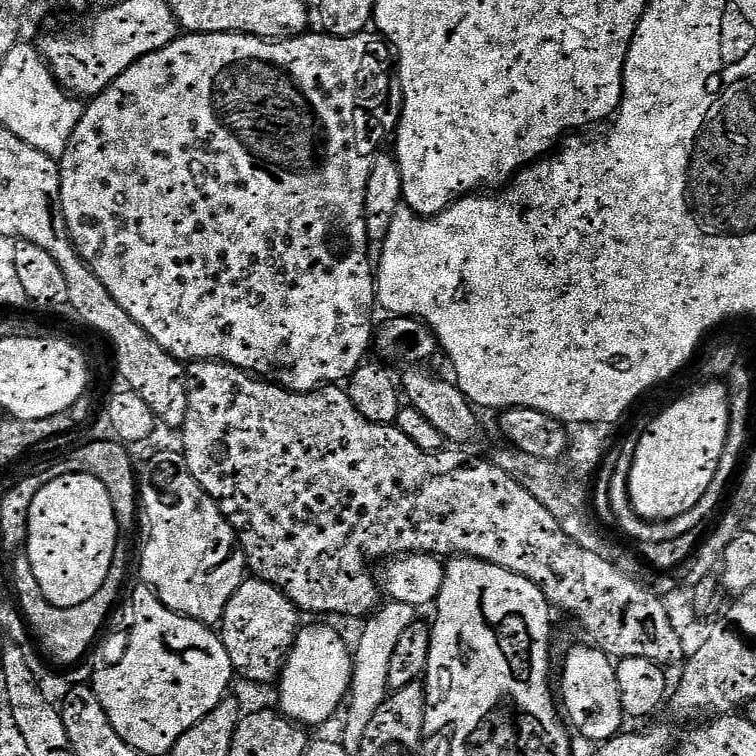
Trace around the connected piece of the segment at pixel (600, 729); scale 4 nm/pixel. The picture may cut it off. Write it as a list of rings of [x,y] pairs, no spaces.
[[[584,644],[569,650],[568,657],[564,660],[564,669],[560,672],[558,696],[562,701],[567,723],[573,729],[576,727],[588,740],[605,742],[618,736],[625,727],[623,724],[626,723],[622,694],[618,690],[616,664],[613,657],[607,656],[600,648]]]

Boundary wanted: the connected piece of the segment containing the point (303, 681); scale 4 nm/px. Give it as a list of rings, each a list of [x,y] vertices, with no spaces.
[[[343,635],[336,639],[336,656],[294,656],[288,654],[284,669],[280,671],[279,711],[301,726],[324,724],[349,699],[352,682],[354,652],[348,649]]]

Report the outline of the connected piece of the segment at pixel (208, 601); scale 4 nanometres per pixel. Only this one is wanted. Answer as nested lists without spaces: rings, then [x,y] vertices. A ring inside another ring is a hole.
[[[179,451],[156,452],[144,468],[142,464],[138,472],[138,504],[142,509],[142,532],[144,528],[148,535],[140,552],[141,581],[170,610],[209,626],[219,625],[230,598],[246,578],[244,552],[230,522],[190,474]],[[162,474],[164,516],[160,516],[160,494],[156,492],[156,476],[162,478]]]

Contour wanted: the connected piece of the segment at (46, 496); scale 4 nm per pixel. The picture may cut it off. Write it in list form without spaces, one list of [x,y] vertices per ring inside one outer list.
[[[89,472],[66,474],[47,482],[30,506],[26,553],[42,592],[56,607],[79,606],[97,594],[110,573],[116,544],[121,540],[120,527],[114,518],[114,502],[110,502],[106,486]]]

